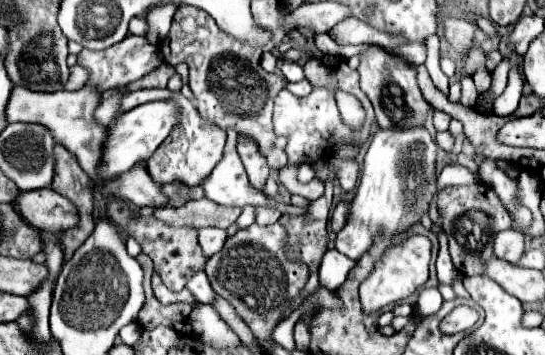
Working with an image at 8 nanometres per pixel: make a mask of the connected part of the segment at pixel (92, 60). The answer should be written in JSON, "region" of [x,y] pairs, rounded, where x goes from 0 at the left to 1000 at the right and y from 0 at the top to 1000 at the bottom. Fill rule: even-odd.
{"region":[[[233,99],[222,121],[193,138],[193,144],[152,138],[145,149],[145,183],[160,189],[163,206],[167,206],[163,234],[182,245],[185,256],[196,256],[196,251],[207,251],[207,245],[226,245],[240,228],[251,228],[251,223],[266,217],[270,206],[284,200],[295,177],[299,177],[299,161],[292,138],[272,121],[264,101],[251,99]]]}

